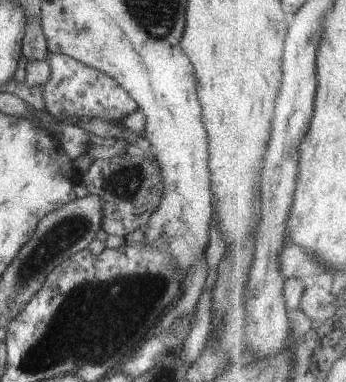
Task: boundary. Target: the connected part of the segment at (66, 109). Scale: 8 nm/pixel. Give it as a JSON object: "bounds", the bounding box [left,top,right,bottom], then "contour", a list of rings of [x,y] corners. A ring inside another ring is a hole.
{"bounds":[41,53,139,123],"contour":[[[48,53],[50,78],[41,87],[46,112],[65,122],[68,118],[98,118],[114,123],[139,109],[134,99],[120,86],[116,79],[105,72],[90,68],[60,53]]]}

